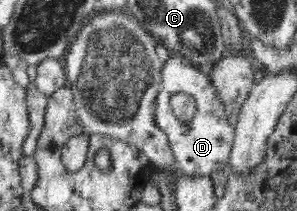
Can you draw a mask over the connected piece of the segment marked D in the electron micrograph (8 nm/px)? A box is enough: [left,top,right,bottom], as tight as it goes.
[152,53,234,177]

